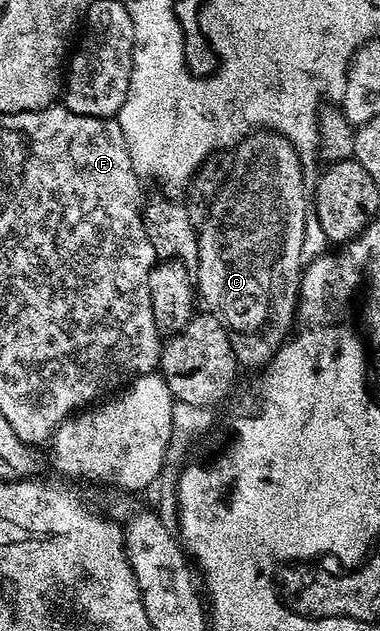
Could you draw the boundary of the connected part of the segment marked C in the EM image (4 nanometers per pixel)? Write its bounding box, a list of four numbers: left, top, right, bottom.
[193,130,309,369]

